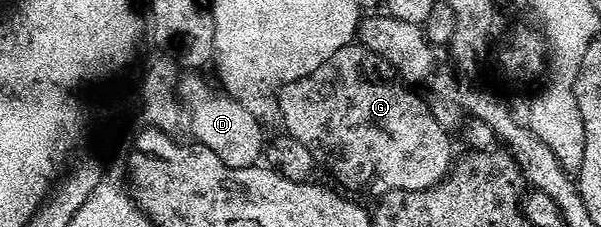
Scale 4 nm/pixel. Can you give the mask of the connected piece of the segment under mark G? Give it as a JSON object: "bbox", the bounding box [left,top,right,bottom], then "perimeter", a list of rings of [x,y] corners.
{"bbox":[279,43,455,195],"perimeter":[[[350,43],[343,46],[341,50],[336,51],[335,55],[331,55],[318,70],[312,71],[305,78],[295,79],[294,82],[283,86],[280,91],[279,107],[281,109],[279,121],[285,124],[284,132],[295,138],[299,143],[303,143],[303,147],[307,147],[307,151],[311,151],[313,160],[318,166],[326,165],[347,188],[358,189],[361,193],[380,195],[391,191],[426,189],[432,185],[438,185],[449,174],[449,170],[455,164],[453,145],[449,142],[449,133],[444,129],[446,126],[443,124],[441,117],[431,110],[426,98],[420,92],[414,91],[398,77],[397,70],[391,67],[391,63],[387,63],[387,59],[375,55],[366,45],[360,43]]]}

